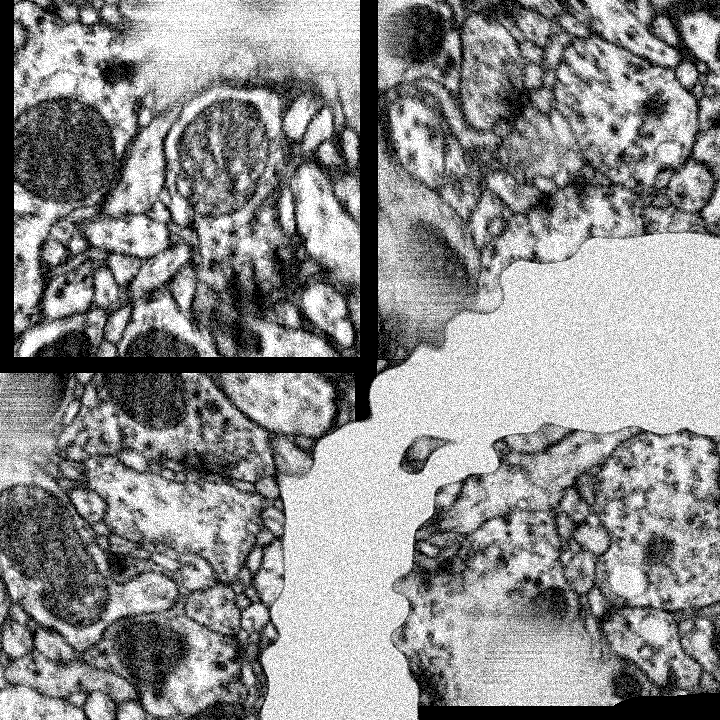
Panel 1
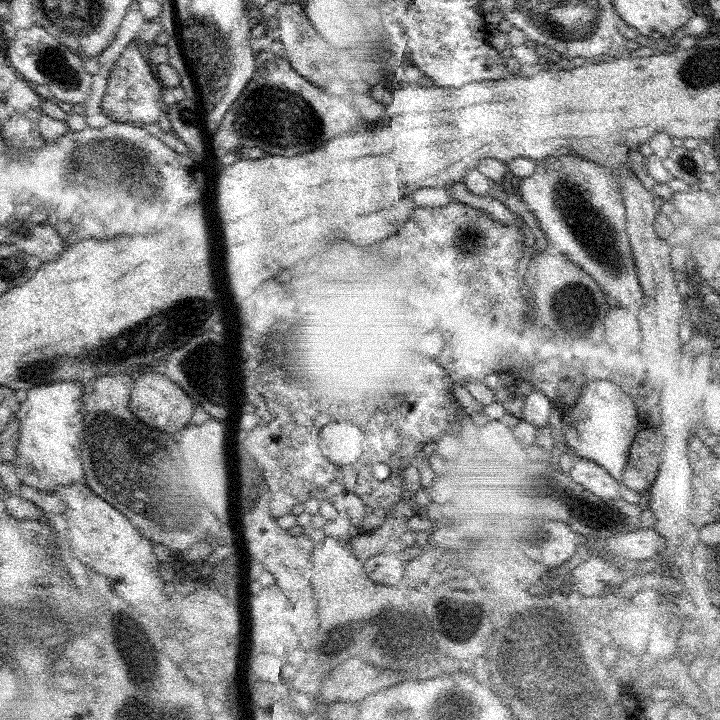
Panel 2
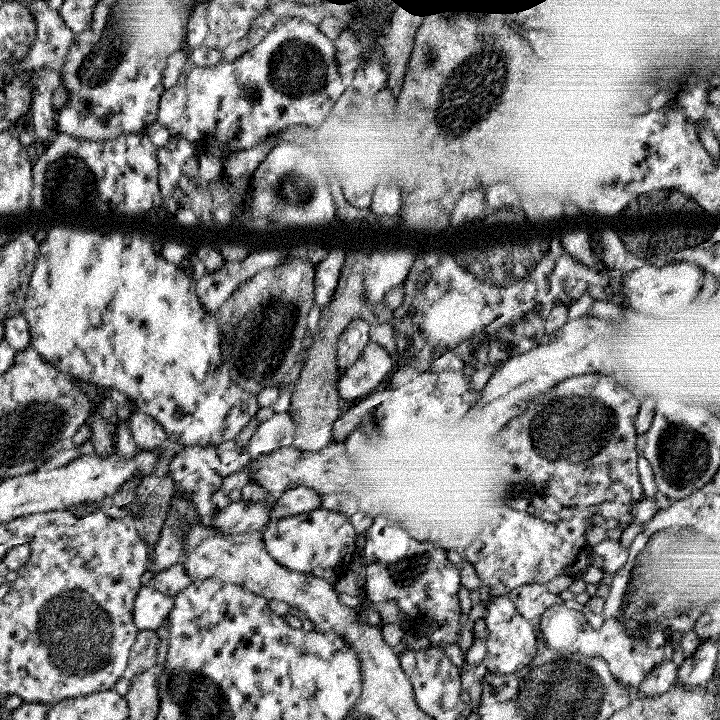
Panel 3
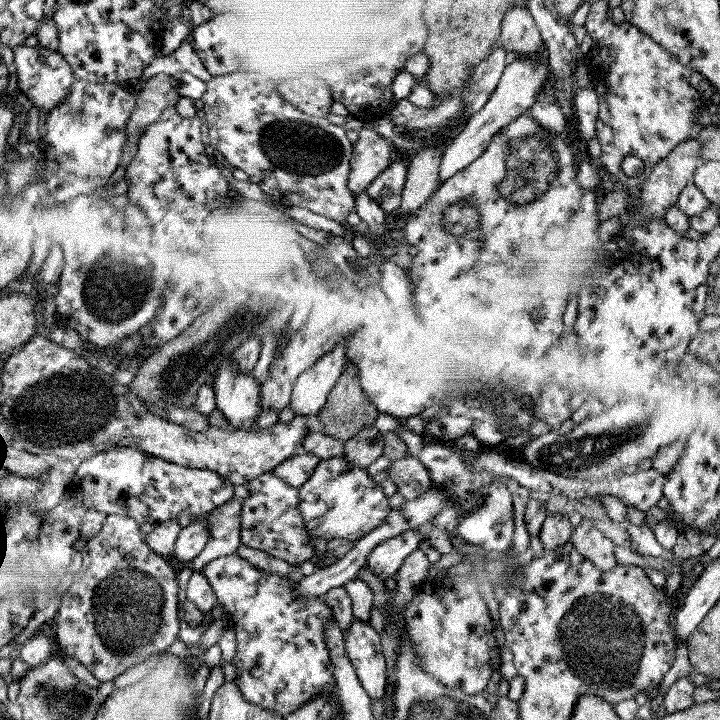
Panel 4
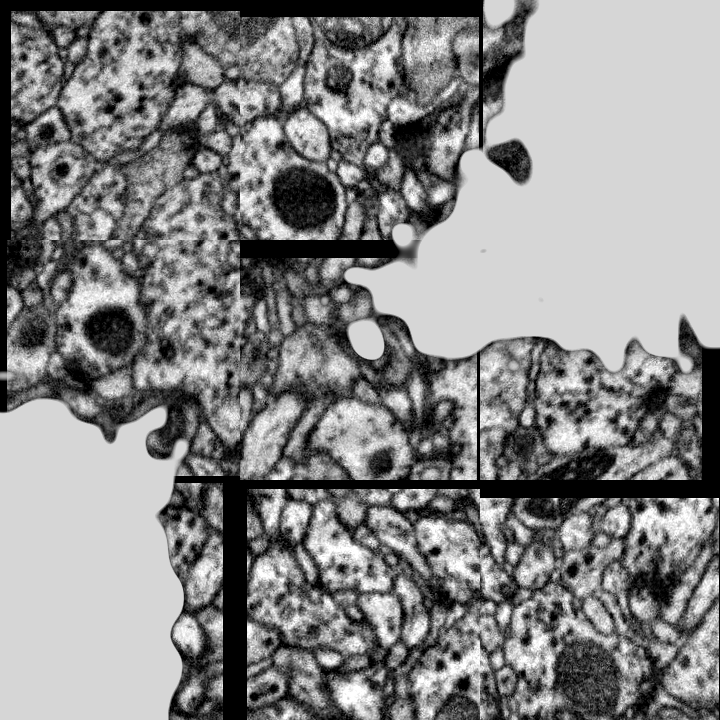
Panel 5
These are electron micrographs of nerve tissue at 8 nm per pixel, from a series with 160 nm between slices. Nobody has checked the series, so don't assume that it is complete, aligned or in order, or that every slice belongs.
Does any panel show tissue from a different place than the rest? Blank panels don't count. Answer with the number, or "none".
2

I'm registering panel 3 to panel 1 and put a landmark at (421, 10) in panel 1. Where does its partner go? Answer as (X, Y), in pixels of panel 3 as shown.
(276, 167)

